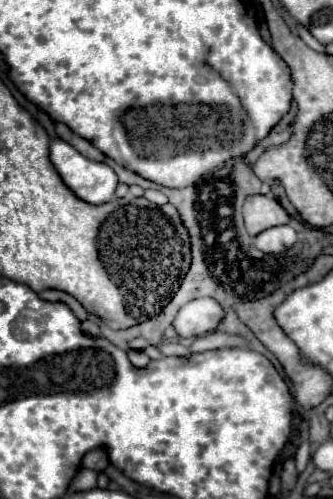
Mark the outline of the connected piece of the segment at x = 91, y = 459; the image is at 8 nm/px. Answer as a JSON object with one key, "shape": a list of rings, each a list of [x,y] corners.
{"shape":[[[103,449],[89,451],[89,453],[81,459],[81,467],[83,467],[83,469],[91,469],[91,471],[103,471],[107,465],[109,465],[109,461],[107,461],[107,455],[105,455]]]}

